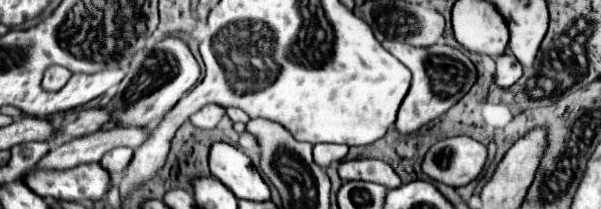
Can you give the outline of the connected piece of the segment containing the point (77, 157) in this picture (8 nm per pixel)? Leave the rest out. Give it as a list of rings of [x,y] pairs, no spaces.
[[[117,126],[113,130],[99,130],[95,134],[73,138],[71,142],[51,148],[49,154],[41,158],[41,162],[35,168],[65,170],[65,168],[75,168],[79,164],[99,162],[103,154],[119,146],[129,146],[137,150],[137,146],[145,142],[145,138],[149,138],[149,128],[141,130],[141,128],[131,128],[131,126],[123,126],[123,128]]]

